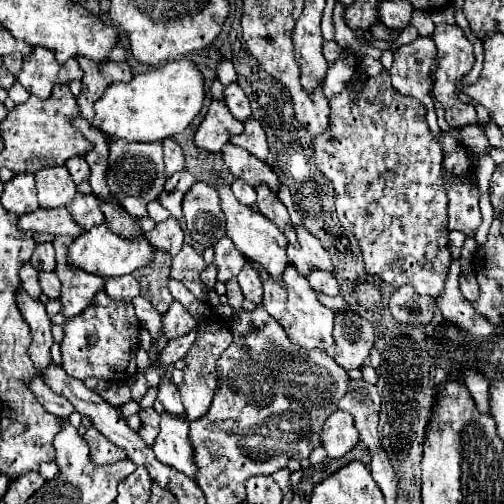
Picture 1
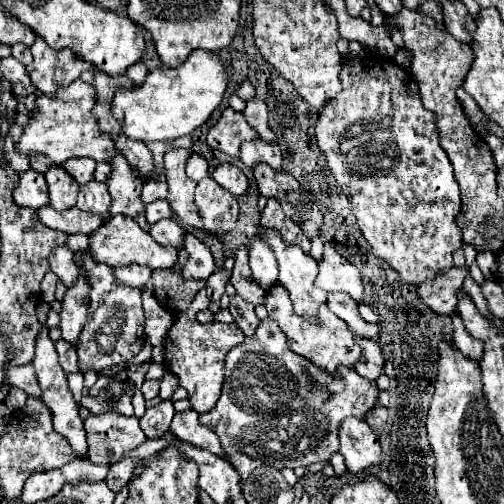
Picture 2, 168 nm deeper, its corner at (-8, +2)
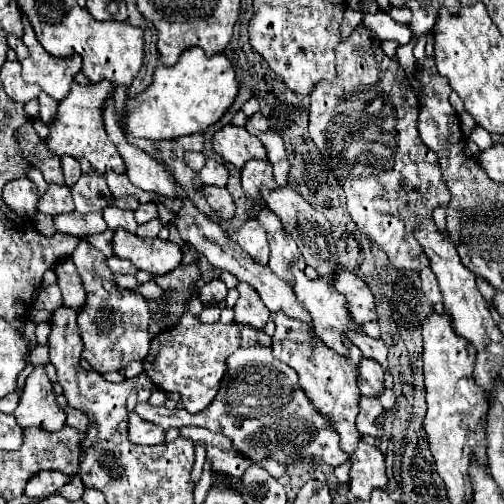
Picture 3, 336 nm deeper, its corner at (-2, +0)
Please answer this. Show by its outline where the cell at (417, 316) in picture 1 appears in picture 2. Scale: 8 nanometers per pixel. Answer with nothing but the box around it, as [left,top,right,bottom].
[418,245,476,315]

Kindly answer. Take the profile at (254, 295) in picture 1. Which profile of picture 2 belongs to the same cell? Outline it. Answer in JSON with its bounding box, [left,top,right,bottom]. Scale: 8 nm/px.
[250,237,278,289]

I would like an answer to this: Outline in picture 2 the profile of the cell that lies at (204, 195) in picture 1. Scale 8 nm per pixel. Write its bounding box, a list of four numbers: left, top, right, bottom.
[194,177,238,237]

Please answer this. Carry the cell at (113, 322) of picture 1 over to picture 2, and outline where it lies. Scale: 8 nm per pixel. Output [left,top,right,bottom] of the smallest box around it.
[76,255,144,373]

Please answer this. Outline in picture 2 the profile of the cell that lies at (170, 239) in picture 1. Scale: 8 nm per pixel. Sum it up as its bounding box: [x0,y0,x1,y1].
[150,219,188,249]

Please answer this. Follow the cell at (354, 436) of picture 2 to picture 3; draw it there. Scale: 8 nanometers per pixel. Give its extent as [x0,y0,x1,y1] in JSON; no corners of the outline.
[350,441,386,499]

